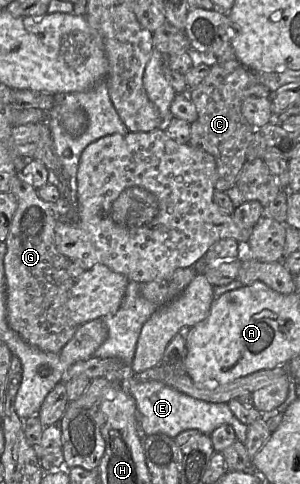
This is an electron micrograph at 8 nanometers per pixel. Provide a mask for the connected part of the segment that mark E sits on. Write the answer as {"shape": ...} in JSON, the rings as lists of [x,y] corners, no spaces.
{"shape":[[[121,381],[122,388],[128,390],[142,415],[142,427],[146,435],[162,433],[175,438],[180,432],[196,429],[201,434],[210,435],[223,424],[232,426],[237,440],[245,444],[248,425],[240,422],[226,403],[211,403],[181,393],[159,381]]]}

